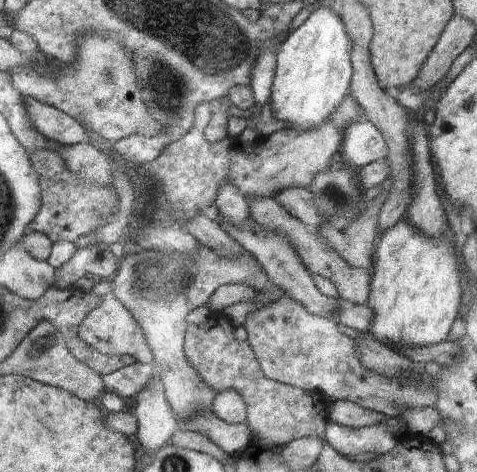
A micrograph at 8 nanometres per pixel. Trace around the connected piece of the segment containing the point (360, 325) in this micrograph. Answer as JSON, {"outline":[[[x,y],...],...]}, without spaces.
{"outline":[[[338,298],[338,306],[329,318],[340,327],[348,327],[352,330],[368,333],[376,318],[376,313],[373,308],[370,308],[369,304],[353,304],[345,299]]]}

